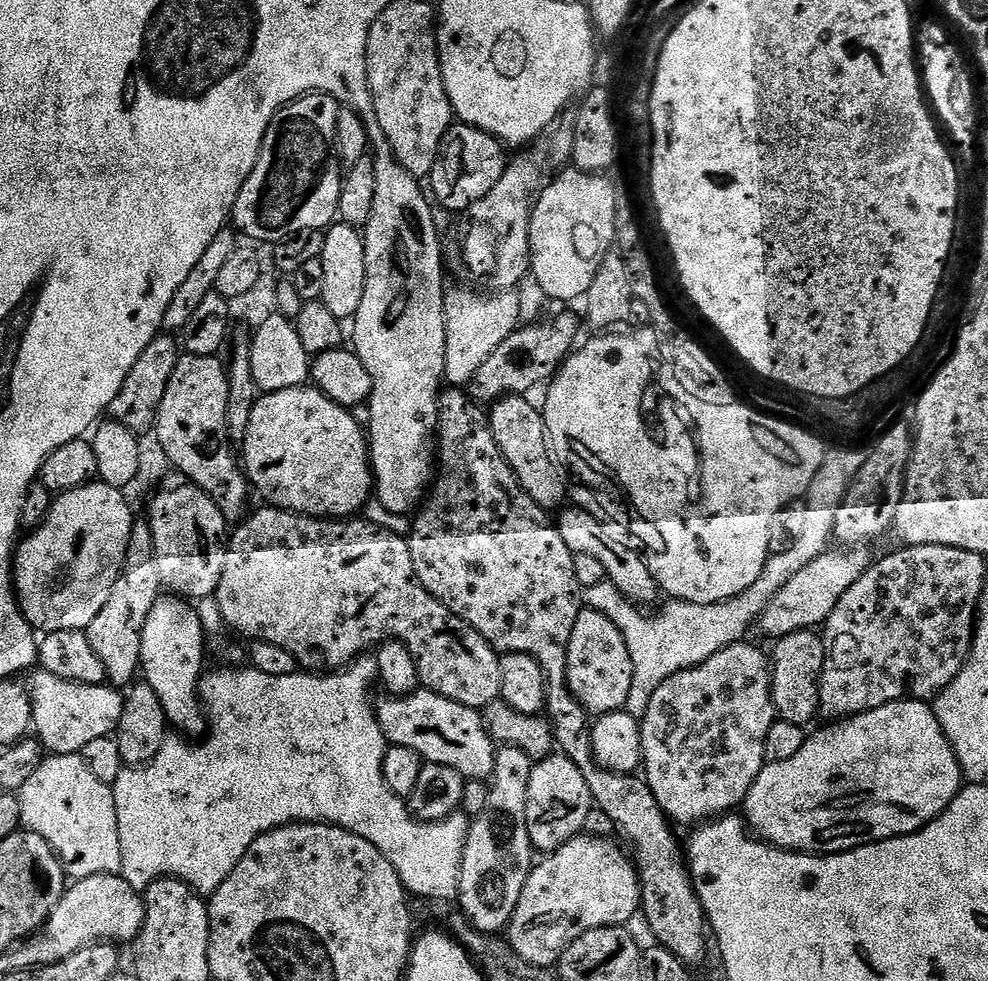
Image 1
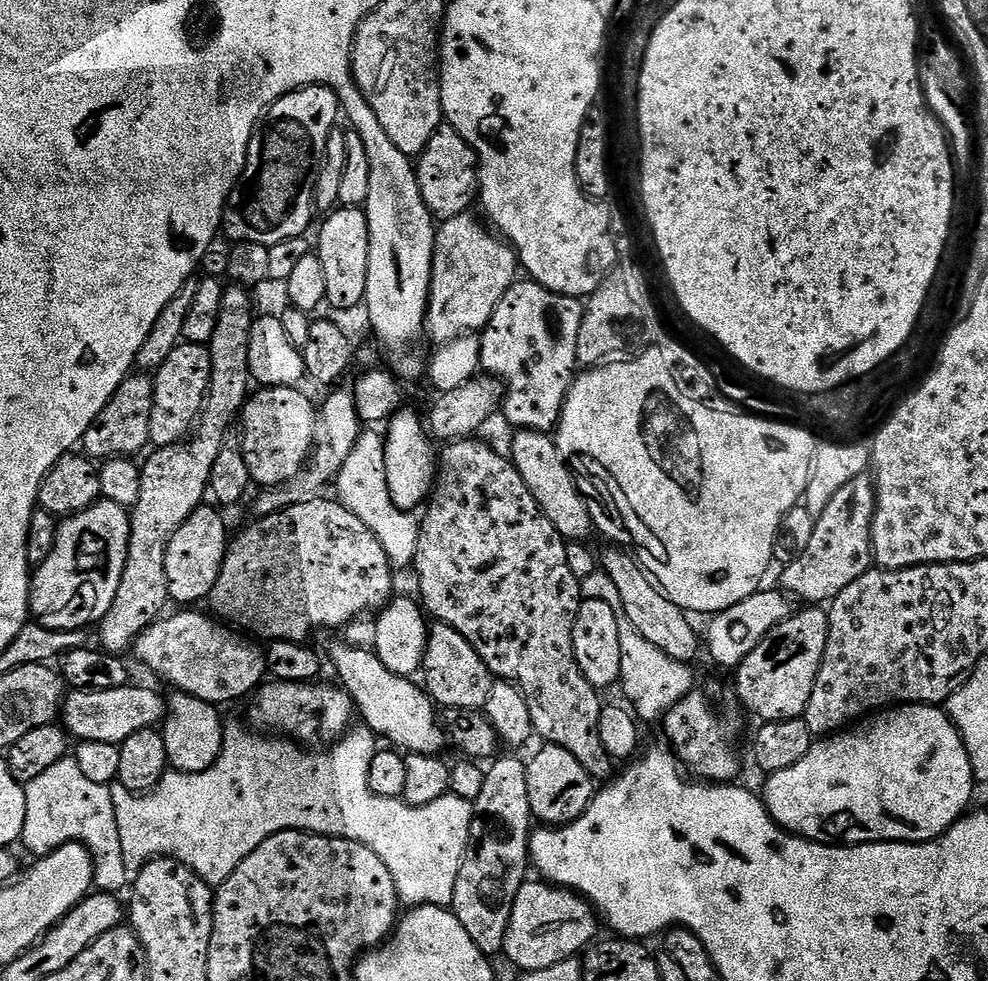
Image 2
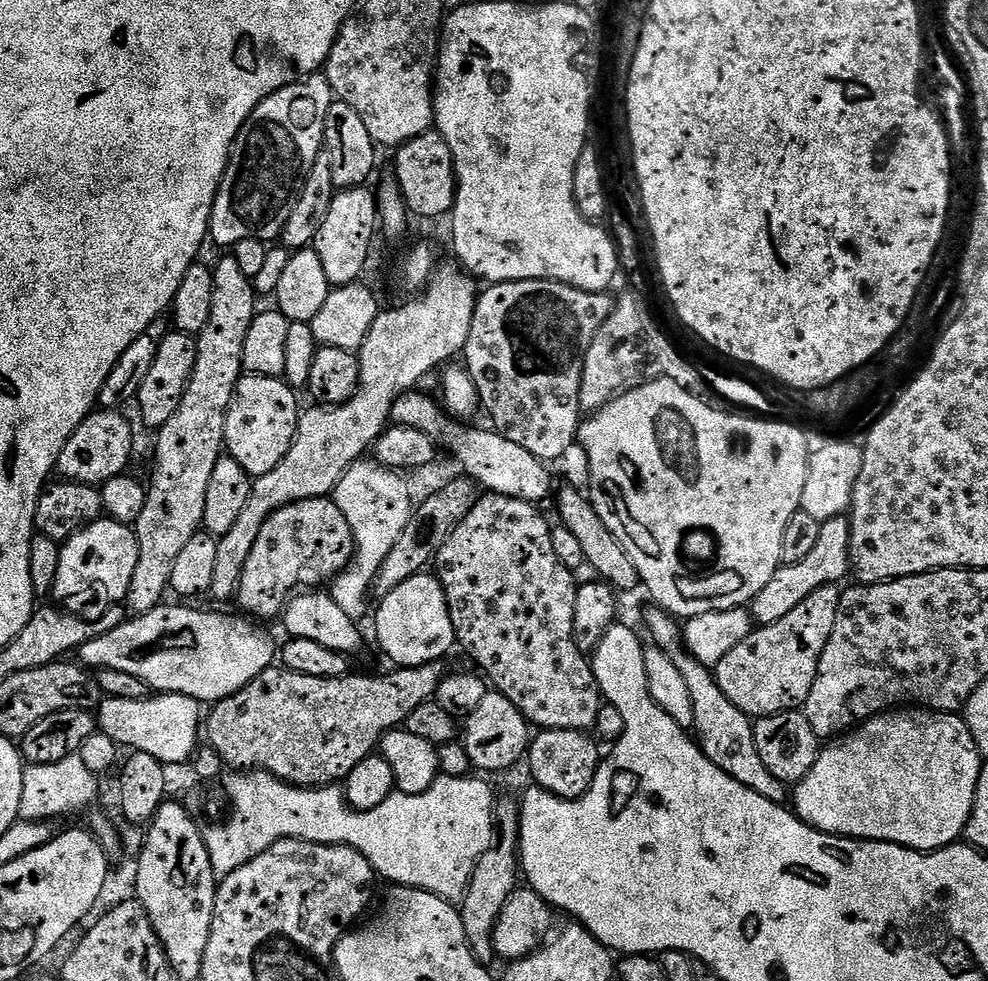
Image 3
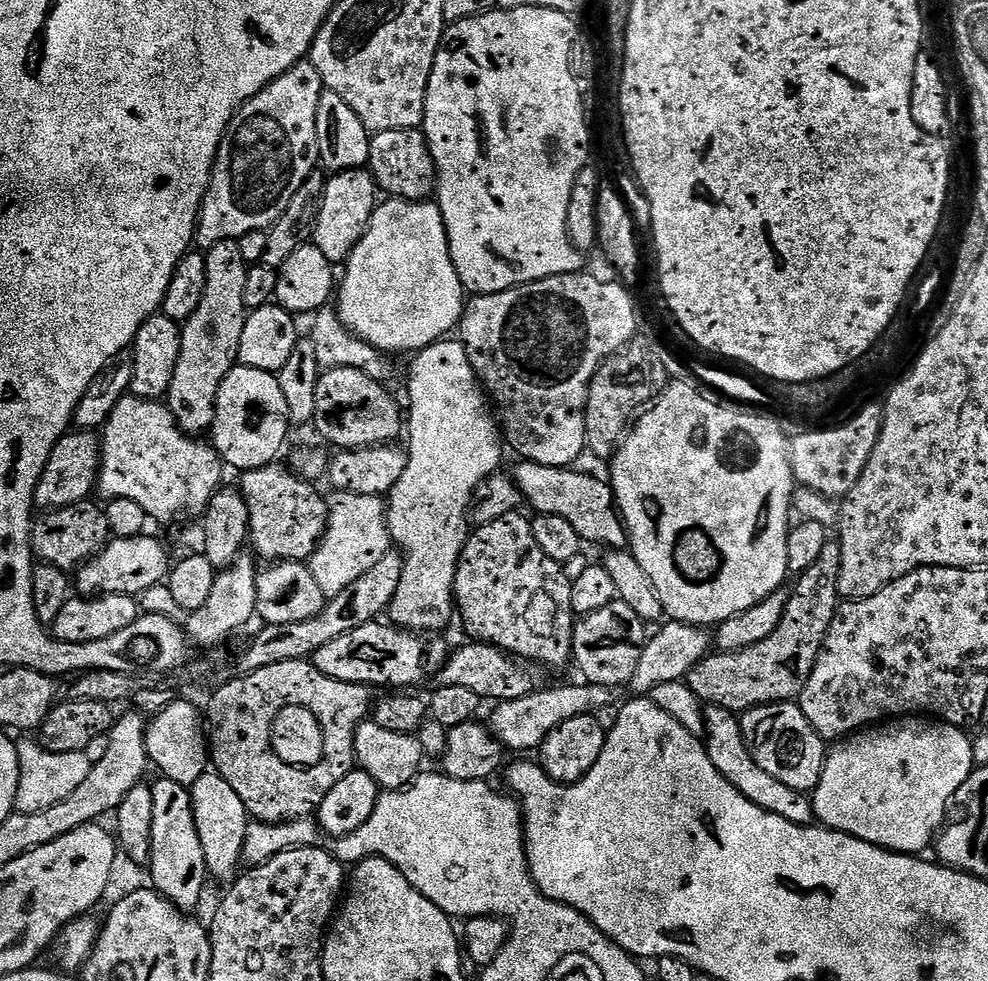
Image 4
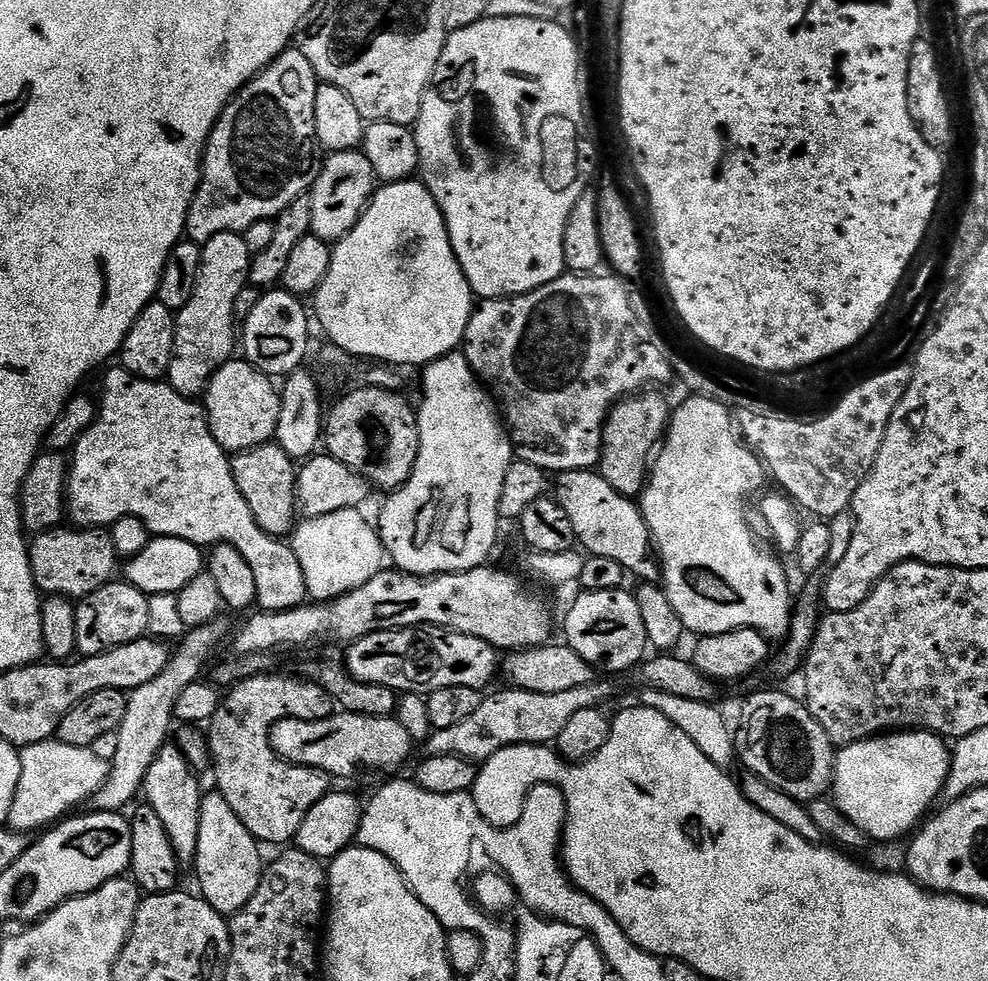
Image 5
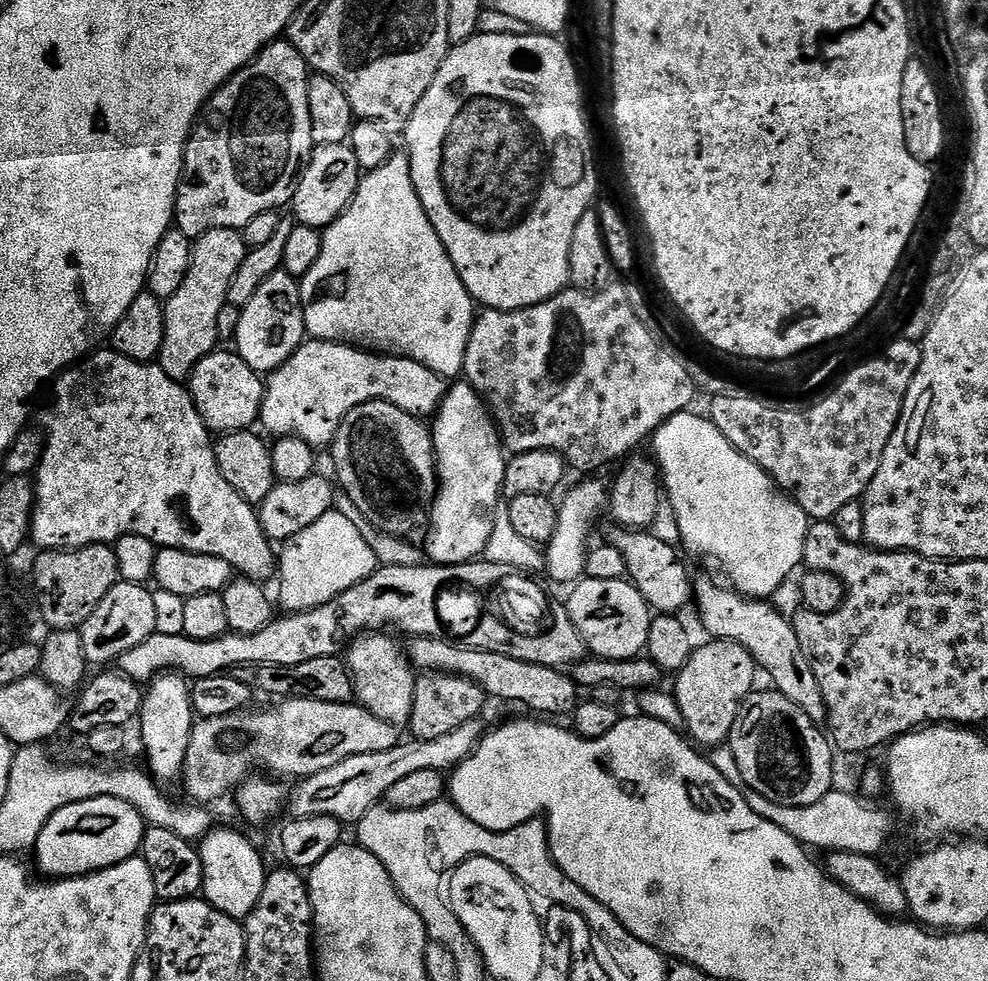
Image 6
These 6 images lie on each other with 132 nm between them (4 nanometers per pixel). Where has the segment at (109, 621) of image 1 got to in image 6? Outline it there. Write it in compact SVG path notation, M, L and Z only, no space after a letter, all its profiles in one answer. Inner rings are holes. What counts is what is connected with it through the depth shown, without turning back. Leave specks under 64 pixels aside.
M235 228L210 230L205 236L200 236L194 241L186 282L182 282L178 294L171 296L164 304L166 334L162 338L158 363L162 371L170 374L170 378L187 381L192 371L211 352L217 351L221 343L218 334L218 313L222 306L228 304L230 286L238 274L238 266L242 266L242 258L246 258L249 250L244 244L243 231Z

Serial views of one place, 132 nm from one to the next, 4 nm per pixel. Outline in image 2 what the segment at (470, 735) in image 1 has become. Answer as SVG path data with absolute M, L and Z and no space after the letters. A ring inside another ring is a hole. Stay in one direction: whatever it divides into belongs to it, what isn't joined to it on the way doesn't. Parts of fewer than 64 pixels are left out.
M347 642L333 646L332 664L336 667L335 679L350 694L359 719L364 719L361 720L363 727L369 728L373 737L389 740L393 749L404 754L440 756L443 753L446 737L437 705L415 679L390 674L371 647L359 648Z

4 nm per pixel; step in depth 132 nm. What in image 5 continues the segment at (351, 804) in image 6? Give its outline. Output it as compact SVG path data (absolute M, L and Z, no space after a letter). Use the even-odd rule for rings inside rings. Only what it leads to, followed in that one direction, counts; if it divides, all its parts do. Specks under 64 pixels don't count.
M600 683L578 686L575 690L562 690L562 694L534 694L530 690L511 686L505 687L505 692L493 691L484 696L482 706L478 706L478 710L474 710L474 714L468 715L464 721L435 729L426 741L427 755L461 756L464 760L483 762L498 754L498 750L510 746L551 745L570 723L570 718L574 718L574 714L579 714L581 710L599 708L602 701L613 699L611 686Z

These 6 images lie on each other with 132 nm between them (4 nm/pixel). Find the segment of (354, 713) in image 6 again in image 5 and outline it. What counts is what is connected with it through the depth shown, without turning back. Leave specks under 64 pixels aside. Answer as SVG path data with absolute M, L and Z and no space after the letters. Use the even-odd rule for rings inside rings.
M343 710L321 720L280 720L271 729L272 748L289 764L317 768L329 777L352 776L359 768L377 768L392 772L408 760L414 748L406 726L390 716L363 716Z

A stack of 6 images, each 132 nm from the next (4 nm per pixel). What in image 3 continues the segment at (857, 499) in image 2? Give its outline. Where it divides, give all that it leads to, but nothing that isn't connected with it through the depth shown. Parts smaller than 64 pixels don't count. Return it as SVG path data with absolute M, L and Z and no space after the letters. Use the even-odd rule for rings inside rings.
M847 515L832 516L829 520L823 521L822 534L818 534L818 542L814 542L810 554L806 554L802 562L780 567L774 574L774 578L770 578L770 582L766 582L766 586L758 590L756 597L750 601L753 621L760 626L779 622L782 618L786 618L786 614L790 614L790 610L794 610L794 606L798 606L798 602L810 598L814 590L827 584L839 585L840 580L850 576L852 572L851 533L852 522Z

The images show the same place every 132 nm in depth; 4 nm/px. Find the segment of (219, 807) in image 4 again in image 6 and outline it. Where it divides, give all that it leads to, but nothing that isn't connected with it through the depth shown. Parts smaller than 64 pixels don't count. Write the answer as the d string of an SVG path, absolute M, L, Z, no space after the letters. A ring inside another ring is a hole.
M216 826L199 841L198 851L204 871L203 899L230 918L247 920L254 906L258 906L258 898L262 898L266 879L266 867L259 850L242 833Z

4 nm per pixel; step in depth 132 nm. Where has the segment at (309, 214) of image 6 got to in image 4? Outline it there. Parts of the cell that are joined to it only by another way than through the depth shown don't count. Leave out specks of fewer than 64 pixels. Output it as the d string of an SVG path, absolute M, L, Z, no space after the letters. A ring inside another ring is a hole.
M355 168L349 172L329 175L324 185L324 196L320 199L320 213L316 215L310 232L311 243L316 244L318 250L326 254L326 258L330 258L332 265L343 265L366 234L377 203L378 189L371 172L364 168Z

